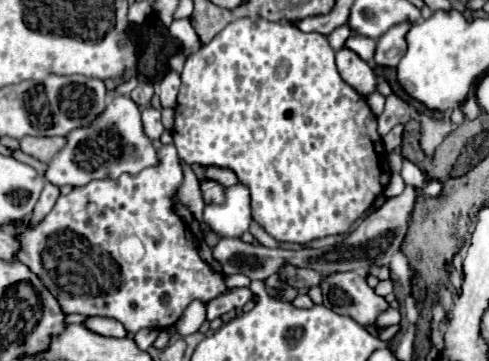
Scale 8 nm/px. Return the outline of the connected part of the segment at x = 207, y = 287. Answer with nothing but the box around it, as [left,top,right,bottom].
[16,145,228,333]

